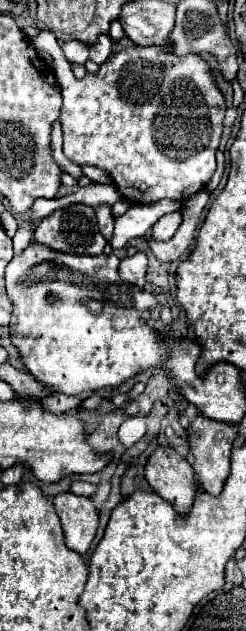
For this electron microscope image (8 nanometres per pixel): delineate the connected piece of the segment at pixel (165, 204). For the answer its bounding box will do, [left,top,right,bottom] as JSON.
[109,199,181,249]

